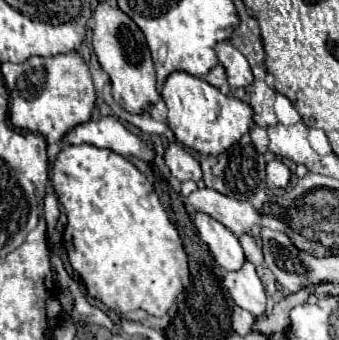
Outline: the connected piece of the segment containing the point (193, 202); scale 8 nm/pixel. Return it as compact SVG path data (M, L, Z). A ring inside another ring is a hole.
M211 188L195 190L185 198L185 204L195 212L209 214L237 236L243 232L253 232L261 222L261 214L249 202L227 198L225 194L219 194Z

